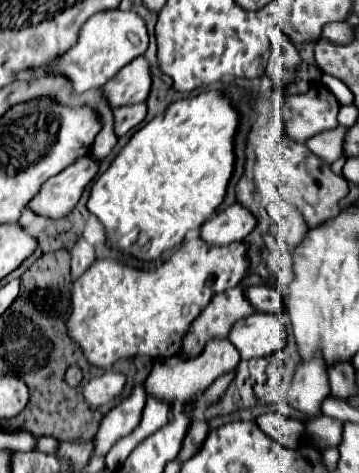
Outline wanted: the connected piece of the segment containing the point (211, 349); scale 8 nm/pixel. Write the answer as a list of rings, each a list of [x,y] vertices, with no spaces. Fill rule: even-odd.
[[[226,337],[210,339],[206,343],[206,349],[196,359],[180,359],[180,357],[158,359],[154,363],[152,373],[146,379],[146,391],[148,391],[148,395],[160,397],[168,403],[178,401],[178,399],[188,401],[188,399],[194,399],[194,395],[198,395],[206,387],[210,387],[216,377],[220,377],[226,371],[232,371],[238,365],[238,361],[240,361],[240,355]]]

